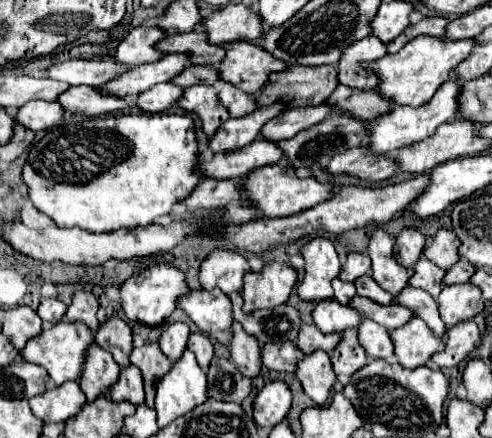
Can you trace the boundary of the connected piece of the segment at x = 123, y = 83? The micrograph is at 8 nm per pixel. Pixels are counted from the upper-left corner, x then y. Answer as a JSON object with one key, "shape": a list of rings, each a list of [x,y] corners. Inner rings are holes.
{"shape":[[[167,54],[159,62],[133,66],[127,74],[123,74],[117,80],[109,82],[107,86],[101,86],[101,92],[111,90],[117,96],[129,96],[133,100],[137,94],[149,90],[153,84],[161,84],[161,82],[173,80],[189,64],[191,62],[189,62],[187,54]]]}

